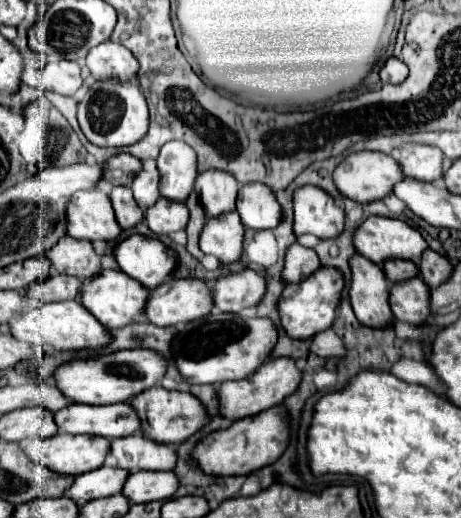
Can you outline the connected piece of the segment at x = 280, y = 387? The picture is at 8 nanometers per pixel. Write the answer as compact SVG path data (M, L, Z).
M270 358L270 362L262 364L252 376L234 382L222 382L218 386L218 412L230 422L240 418L260 414L266 408L280 404L286 396L290 396L300 382L300 370L294 366L292 358Z

